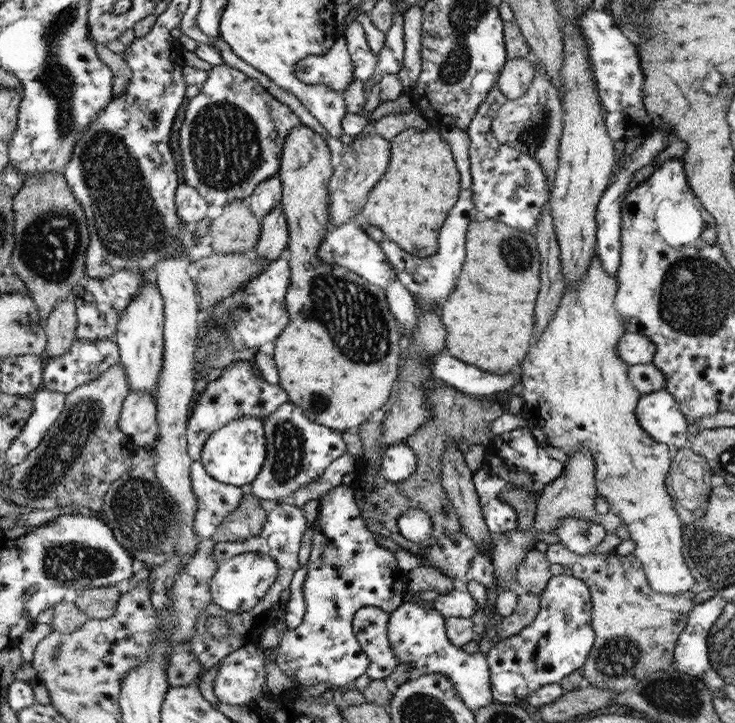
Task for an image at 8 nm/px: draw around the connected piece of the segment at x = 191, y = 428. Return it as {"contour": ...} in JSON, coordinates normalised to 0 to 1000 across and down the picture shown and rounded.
{"contour":[[[325,498],[302,516],[299,524],[283,528],[272,542],[272,553],[261,562],[253,592],[254,624],[263,638],[275,636],[276,618],[280,617],[282,606],[294,595],[307,589],[310,584],[328,577],[359,581],[384,559],[395,555],[388,538],[380,533],[369,534],[356,521],[344,520],[341,515],[344,509],[348,509],[346,501]]]}

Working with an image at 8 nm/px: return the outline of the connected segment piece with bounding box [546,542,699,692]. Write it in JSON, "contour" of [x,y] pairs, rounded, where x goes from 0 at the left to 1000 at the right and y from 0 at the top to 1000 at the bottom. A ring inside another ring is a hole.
{"contour":[[[756,750],[746,755],[743,772],[751,780],[774,783],[778,797],[800,809],[810,889],[788,927],[803,946],[846,957],[882,932],[914,924],[917,898],[925,876],[935,866],[951,812],[917,823],[887,816],[873,777],[863,766],[784,766]]]}

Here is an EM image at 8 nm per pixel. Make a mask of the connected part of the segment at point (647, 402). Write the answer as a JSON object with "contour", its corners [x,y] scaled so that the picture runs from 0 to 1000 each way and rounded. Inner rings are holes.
{"contour":[[[906,538],[872,546],[867,578],[887,606],[914,620],[936,620],[936,585],[917,548]]]}

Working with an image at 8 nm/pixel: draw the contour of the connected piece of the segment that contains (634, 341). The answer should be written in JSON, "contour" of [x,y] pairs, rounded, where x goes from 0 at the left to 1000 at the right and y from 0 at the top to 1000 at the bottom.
{"contour":[[[849,461],[839,477],[842,495],[856,506],[886,502],[893,484],[891,473],[871,461]]]}

